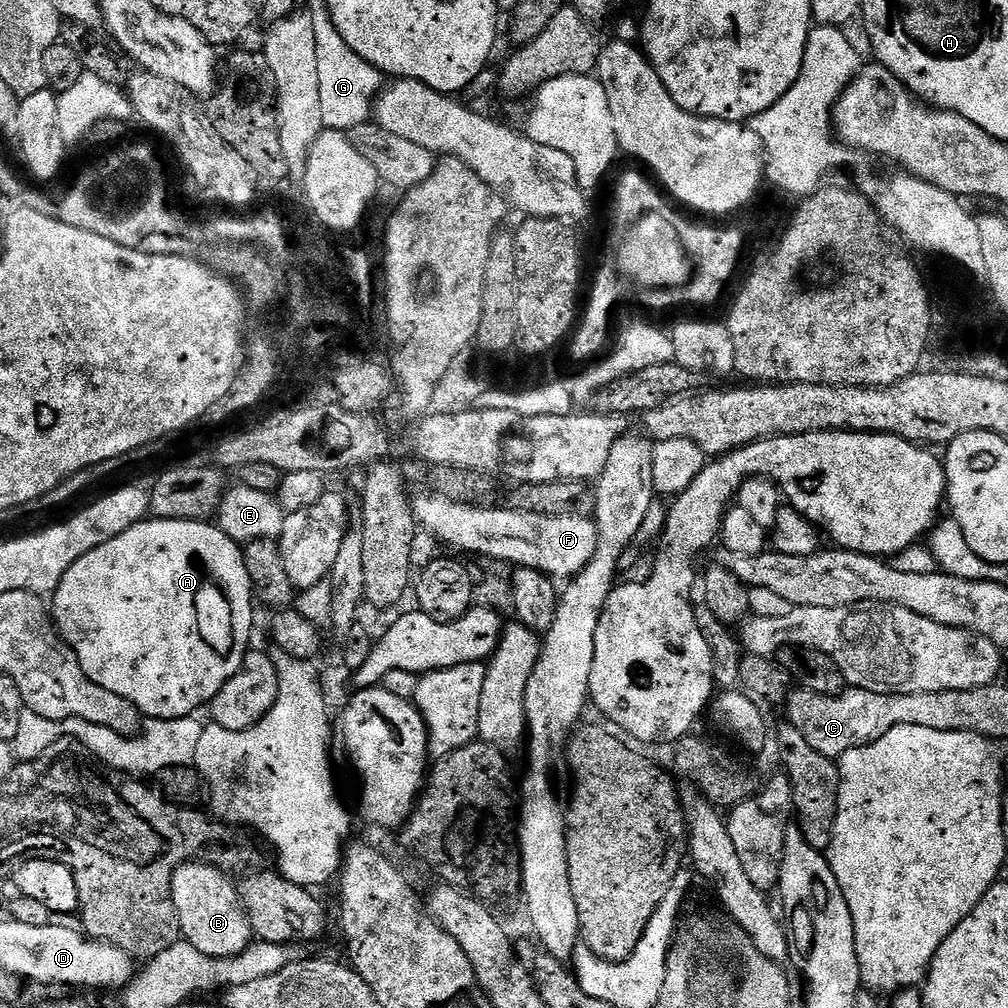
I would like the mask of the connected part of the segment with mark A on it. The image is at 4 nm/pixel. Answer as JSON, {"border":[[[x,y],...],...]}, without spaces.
{"border":[[[145,518],[139,524],[130,526],[118,538],[90,550],[66,574],[62,574],[62,582],[50,596],[50,615],[60,637],[74,650],[86,678],[90,682],[98,682],[102,690],[110,690],[110,694],[118,694],[118,698],[126,698],[126,702],[134,702],[141,717],[154,720],[173,720],[183,716],[192,716],[200,707],[211,705],[213,698],[238,674],[245,654],[250,651],[248,644],[252,640],[252,600],[254,593],[250,574],[246,570],[244,548],[229,541],[216,526],[206,526],[203,520],[157,520]]]}

